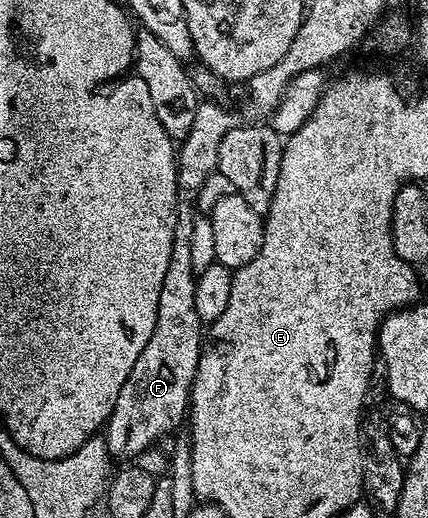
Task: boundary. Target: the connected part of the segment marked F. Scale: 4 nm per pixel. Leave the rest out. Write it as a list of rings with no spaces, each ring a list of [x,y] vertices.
[[[203,102],[198,105],[193,126],[177,148],[175,182],[177,196],[182,203],[178,205],[179,219],[175,221],[169,267],[165,269],[165,278],[161,281],[161,298],[157,298],[157,326],[153,326],[153,335],[149,342],[145,342],[145,350],[141,350],[133,370],[129,370],[129,378],[125,378],[125,386],[121,386],[113,414],[105,425],[107,453],[116,461],[123,460],[119,462],[134,461],[142,452],[159,442],[166,432],[174,433],[174,428],[182,420],[184,423],[189,410],[199,353],[205,343],[205,325],[197,318],[197,306],[193,302],[197,273],[193,270],[189,247],[189,237],[193,234],[195,221],[192,205],[196,203],[196,196],[201,186],[205,185],[205,180],[218,169],[221,138],[225,138],[229,130],[238,128],[241,123],[240,117],[235,117],[229,109],[215,103],[219,102]]]

